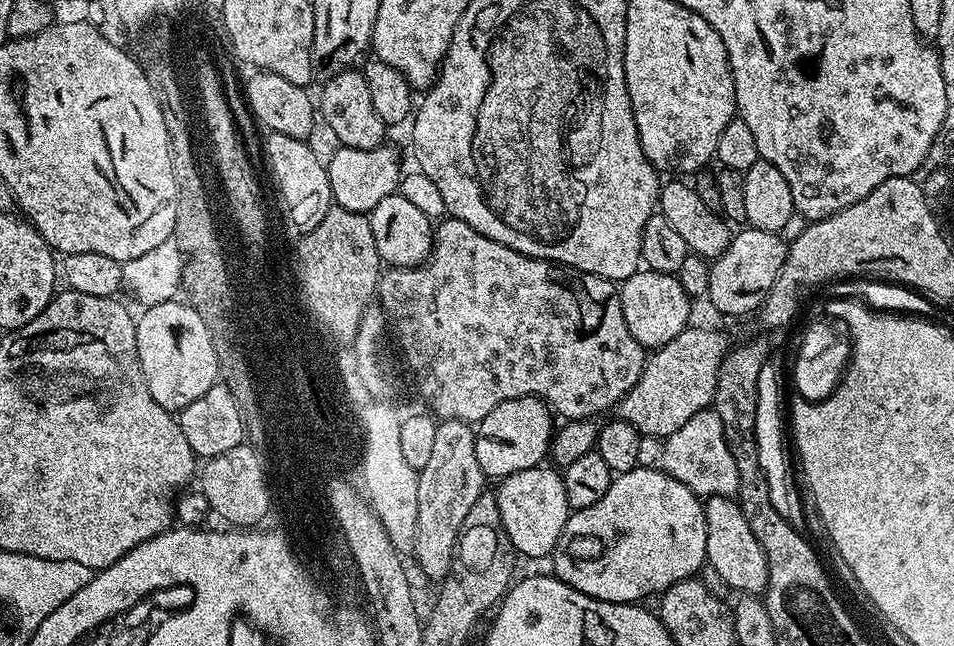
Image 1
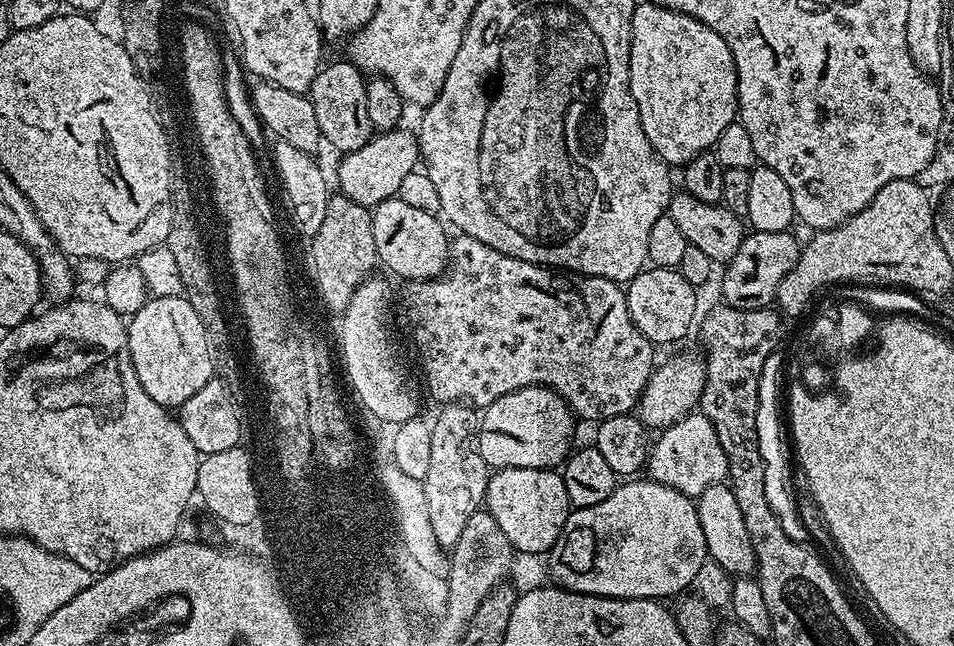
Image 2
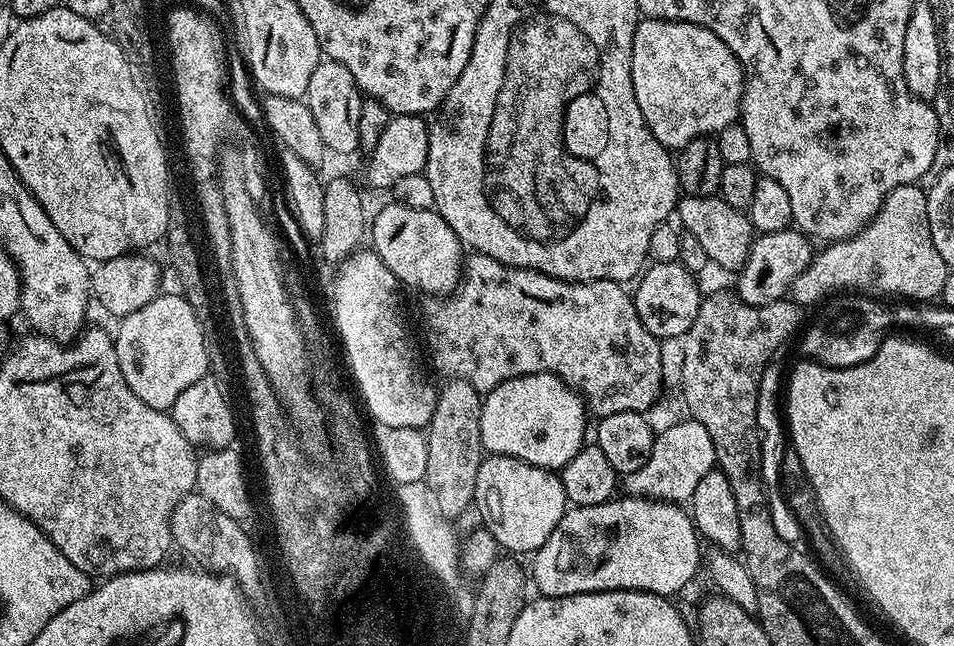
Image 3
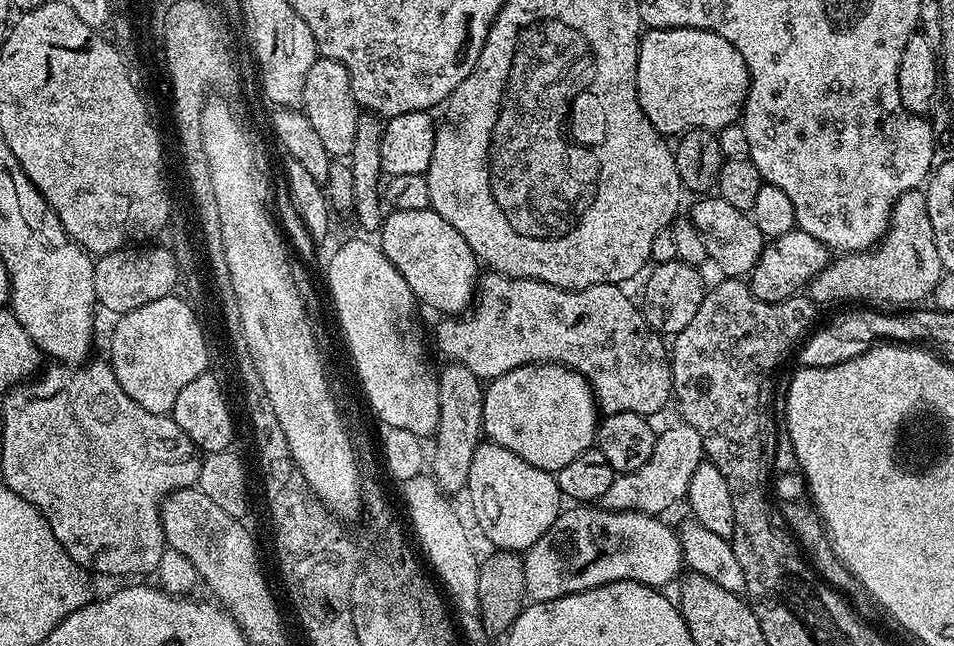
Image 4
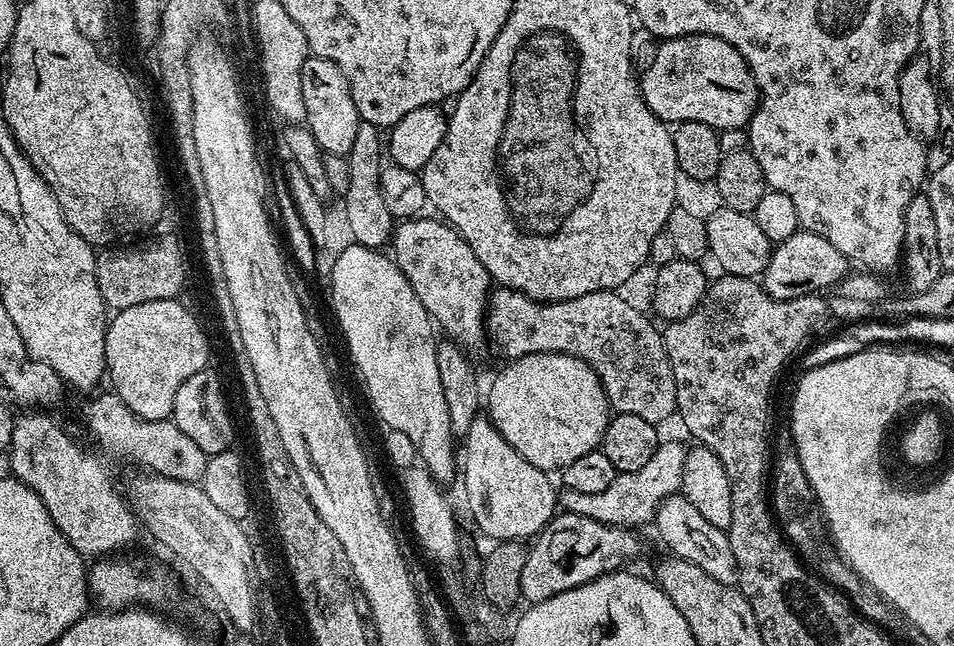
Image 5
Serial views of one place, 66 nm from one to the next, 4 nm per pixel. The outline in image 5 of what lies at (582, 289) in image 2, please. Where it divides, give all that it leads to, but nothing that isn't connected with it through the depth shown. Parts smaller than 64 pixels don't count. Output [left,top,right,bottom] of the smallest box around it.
[486,287,677,426]

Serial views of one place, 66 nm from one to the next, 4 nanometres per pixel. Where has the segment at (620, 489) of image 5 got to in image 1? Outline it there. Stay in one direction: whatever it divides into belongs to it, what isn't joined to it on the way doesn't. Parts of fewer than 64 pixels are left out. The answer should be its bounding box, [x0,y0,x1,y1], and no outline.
[659,410,740,498]

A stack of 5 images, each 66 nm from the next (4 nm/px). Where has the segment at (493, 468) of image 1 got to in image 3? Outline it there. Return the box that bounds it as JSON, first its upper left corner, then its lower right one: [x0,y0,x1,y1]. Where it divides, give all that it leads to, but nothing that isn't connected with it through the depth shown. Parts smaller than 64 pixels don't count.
[480,372,590,470]

